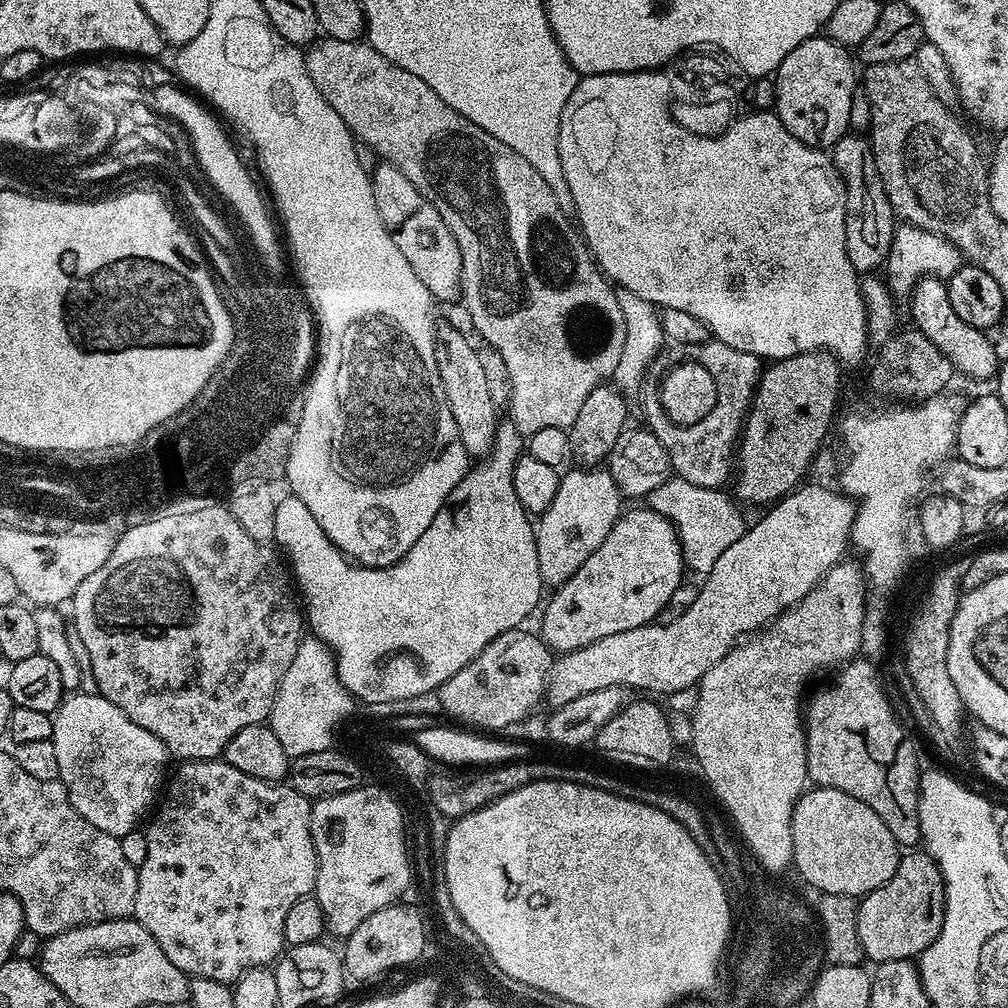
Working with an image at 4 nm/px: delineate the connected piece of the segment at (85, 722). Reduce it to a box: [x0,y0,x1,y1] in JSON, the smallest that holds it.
[51,694,170,837]

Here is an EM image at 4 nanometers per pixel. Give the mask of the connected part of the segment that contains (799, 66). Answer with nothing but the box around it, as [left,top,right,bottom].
[774,34,858,149]

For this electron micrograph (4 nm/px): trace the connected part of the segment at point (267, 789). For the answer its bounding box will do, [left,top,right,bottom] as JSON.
[132,758,318,985]

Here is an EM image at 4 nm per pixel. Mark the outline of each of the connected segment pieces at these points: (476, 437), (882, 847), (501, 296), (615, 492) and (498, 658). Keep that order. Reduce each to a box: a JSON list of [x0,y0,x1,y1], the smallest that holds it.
[[436,328,498,457],[792,787,901,898],[304,38,626,438],[535,466,622,586],[438,627,554,730]]

